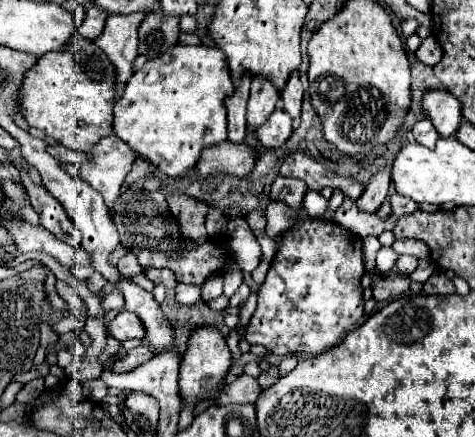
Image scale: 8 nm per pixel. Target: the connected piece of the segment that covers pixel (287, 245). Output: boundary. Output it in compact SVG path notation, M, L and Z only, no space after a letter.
M307 219L299 221L293 229L279 237L277 253L271 261L269 273L265 283L259 291L259 305L253 313L245 339L255 345L265 345L271 355L293 355L293 353L307 353L307 355L321 355L335 345L341 343L343 335L353 329L363 317L363 287L361 277L365 275L363 265L363 239L345 231L337 223L323 221L323 219Z

